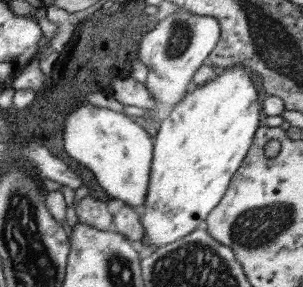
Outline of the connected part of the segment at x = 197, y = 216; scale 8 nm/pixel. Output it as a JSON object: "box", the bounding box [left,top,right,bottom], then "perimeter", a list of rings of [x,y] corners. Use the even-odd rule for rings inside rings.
{"box":[138,64,262,246],"perimeter":[[[238,64],[224,69],[204,85],[188,89],[182,101],[175,103],[168,115],[156,125],[156,134],[152,137],[153,150],[146,201],[138,212],[143,229],[143,245],[163,246],[188,235],[200,221],[205,221],[213,207],[220,202],[232,174],[245,158],[253,135],[260,126],[262,113],[261,108],[258,108],[258,98],[248,70]]]}

